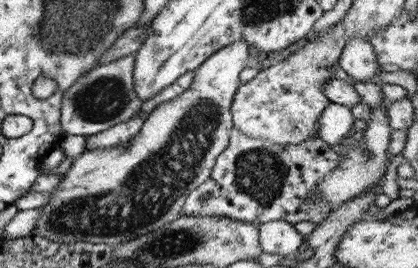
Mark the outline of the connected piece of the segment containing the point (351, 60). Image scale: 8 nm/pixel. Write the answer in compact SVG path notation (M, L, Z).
M350 38L338 63L350 77L362 83L370 82L373 75L379 73L372 44L364 38Z

